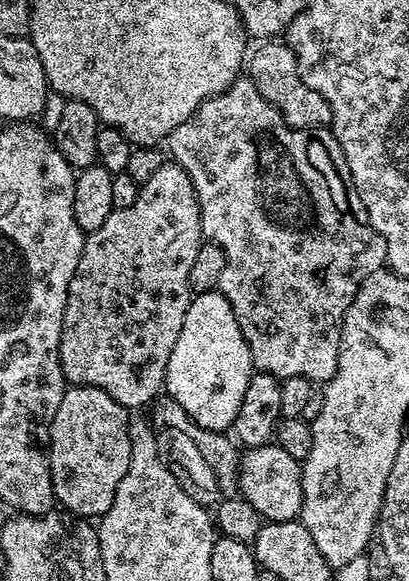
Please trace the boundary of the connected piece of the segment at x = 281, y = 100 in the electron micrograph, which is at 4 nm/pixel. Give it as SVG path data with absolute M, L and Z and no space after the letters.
M267 39L250 50L249 60L246 62L245 69L251 78L251 82L273 105L283 117L283 123L290 125L292 129L317 129L330 126L331 108L329 103L305 79L301 79L297 59L293 51L279 39Z

